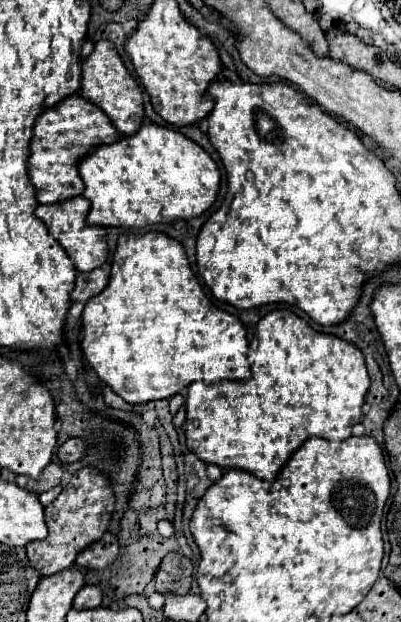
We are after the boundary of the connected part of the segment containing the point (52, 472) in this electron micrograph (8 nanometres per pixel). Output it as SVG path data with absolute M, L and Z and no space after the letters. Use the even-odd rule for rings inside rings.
M51 462L45 470L43 470L43 476L39 480L31 480L27 476L17 476L17 486L29 490L29 492L35 492L35 494L41 494L41 492L47 492L55 486L61 484L61 476L63 476L63 466L61 464L55 464Z

